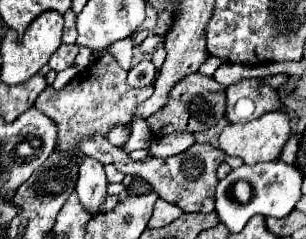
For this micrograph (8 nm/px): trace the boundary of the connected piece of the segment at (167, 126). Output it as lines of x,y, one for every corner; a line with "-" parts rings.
199,72
183,78
171,92
167,104
155,112
147,124
155,138
167,136
171,132
203,132
215,126
225,116
225,86
221,86
215,78
203,76

